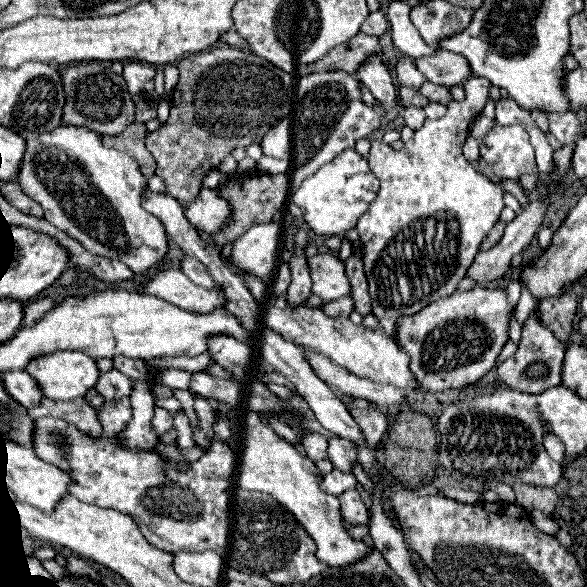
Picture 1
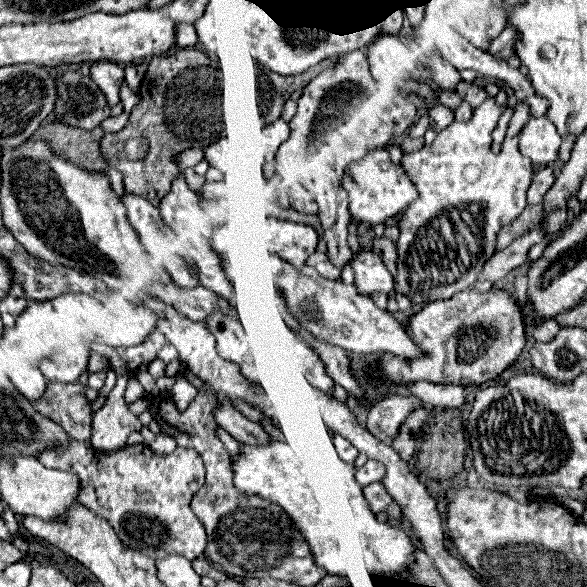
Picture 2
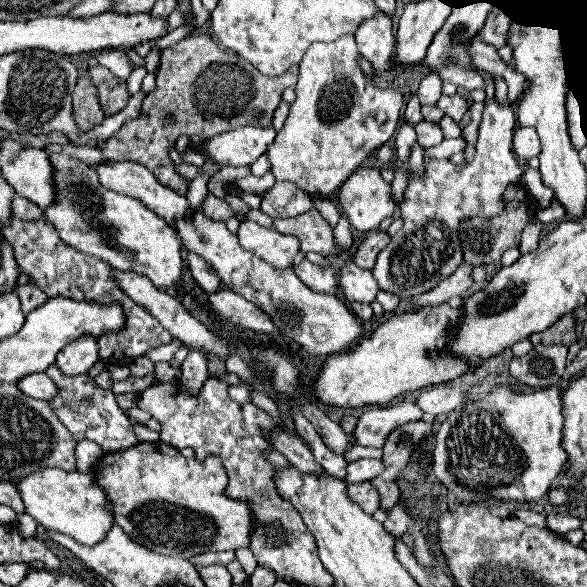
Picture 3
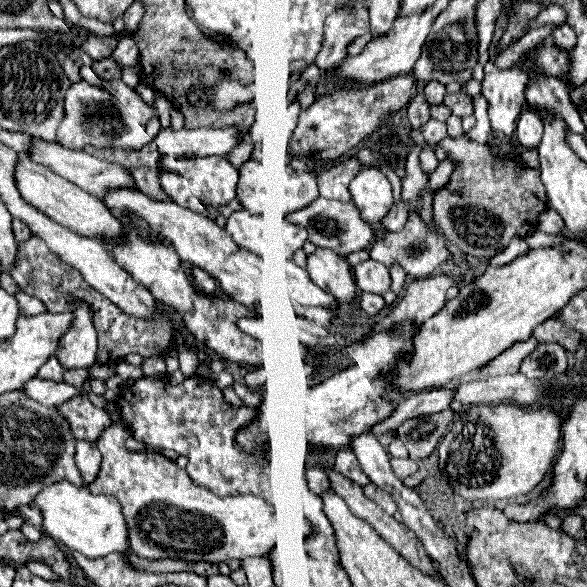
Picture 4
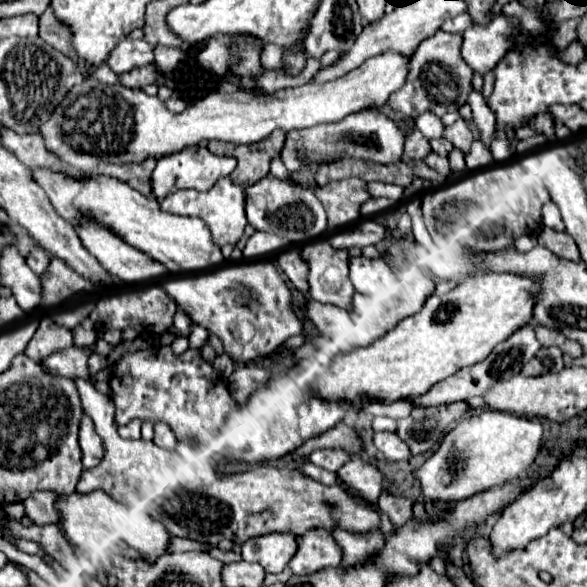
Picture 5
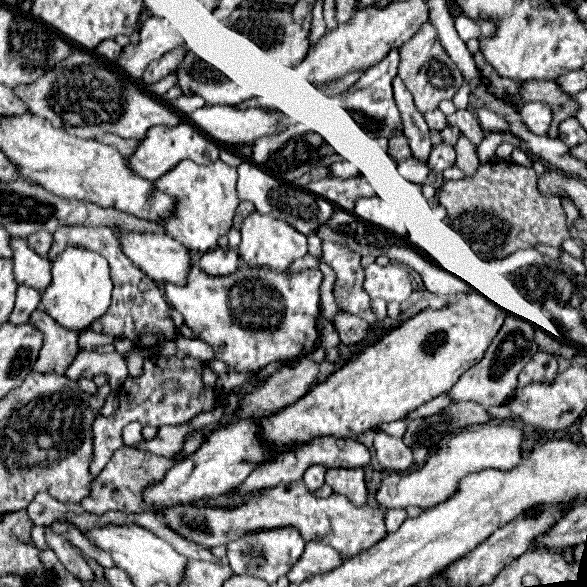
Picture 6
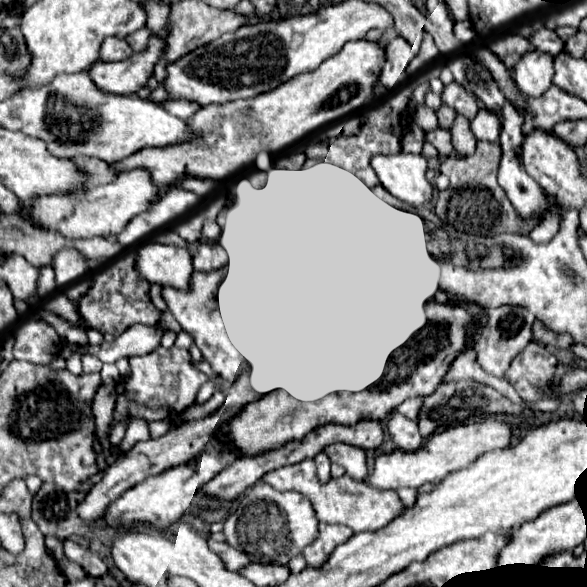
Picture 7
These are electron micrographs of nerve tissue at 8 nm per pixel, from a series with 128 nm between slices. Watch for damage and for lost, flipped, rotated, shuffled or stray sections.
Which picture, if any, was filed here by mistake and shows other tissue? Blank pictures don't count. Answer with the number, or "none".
none

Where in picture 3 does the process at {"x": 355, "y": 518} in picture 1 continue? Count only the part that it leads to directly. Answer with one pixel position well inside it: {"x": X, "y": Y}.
{"x": 366, "y": 497}

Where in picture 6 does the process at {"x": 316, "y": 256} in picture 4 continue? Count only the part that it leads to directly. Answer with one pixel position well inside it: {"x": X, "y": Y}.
{"x": 349, "y": 266}

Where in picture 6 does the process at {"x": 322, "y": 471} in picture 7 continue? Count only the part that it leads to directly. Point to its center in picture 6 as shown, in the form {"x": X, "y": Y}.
{"x": 314, "y": 478}

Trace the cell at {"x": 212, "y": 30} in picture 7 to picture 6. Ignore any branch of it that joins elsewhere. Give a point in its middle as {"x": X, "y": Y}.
{"x": 158, "y": 70}

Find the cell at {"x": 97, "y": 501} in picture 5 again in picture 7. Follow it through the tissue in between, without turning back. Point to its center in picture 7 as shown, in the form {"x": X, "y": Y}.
{"x": 146, "y": 559}

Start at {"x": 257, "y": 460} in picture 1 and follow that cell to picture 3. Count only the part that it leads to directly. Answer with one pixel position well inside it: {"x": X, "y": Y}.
{"x": 360, "y": 554}

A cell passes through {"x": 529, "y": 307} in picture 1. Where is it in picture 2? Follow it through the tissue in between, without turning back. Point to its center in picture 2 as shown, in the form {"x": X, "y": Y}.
{"x": 549, "y": 328}

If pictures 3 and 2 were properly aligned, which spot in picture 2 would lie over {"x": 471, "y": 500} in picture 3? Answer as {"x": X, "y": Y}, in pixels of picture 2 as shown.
{"x": 499, "y": 490}

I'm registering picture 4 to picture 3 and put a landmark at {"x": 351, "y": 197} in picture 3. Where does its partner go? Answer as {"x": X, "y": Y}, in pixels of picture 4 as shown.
{"x": 351, "y": 189}

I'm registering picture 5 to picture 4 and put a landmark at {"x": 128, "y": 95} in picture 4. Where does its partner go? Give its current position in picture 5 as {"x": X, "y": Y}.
{"x": 147, "y": 117}

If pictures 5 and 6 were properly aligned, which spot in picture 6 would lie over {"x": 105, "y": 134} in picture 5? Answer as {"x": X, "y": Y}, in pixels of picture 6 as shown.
{"x": 107, "y": 108}

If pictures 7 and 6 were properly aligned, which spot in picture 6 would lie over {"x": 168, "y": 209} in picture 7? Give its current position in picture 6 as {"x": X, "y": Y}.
{"x": 162, "y": 176}

